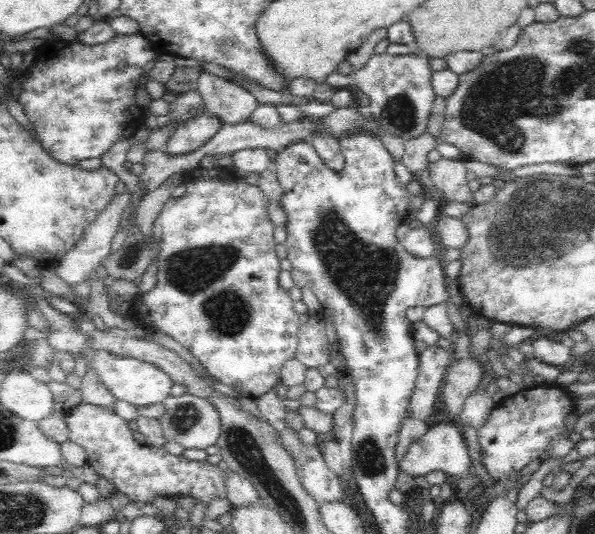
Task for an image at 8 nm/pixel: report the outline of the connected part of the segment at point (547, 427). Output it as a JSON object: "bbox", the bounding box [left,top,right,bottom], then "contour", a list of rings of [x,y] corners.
{"bbox":[477,385,575,480],"contour":[[[544,385],[533,386],[514,396],[505,397],[497,404],[494,412],[490,414],[488,422],[477,432],[482,450],[482,460],[489,476],[492,476],[492,479],[495,480],[502,479],[503,476],[506,479],[507,476],[512,476],[512,474],[519,474],[524,466],[528,466],[530,462],[536,460],[544,452],[544,448],[548,446],[548,442],[554,434],[566,432],[564,419],[567,414],[575,413],[575,400],[568,396],[568,392],[565,392],[564,389]]]}

